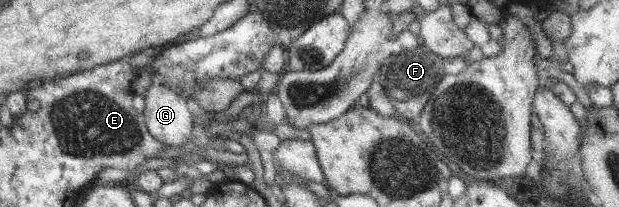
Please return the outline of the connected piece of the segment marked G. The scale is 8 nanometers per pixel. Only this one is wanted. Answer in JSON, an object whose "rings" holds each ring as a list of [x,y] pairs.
{"rings":[[[150,84],[143,97],[145,107],[142,114],[144,125],[146,130],[150,132],[150,136],[156,138],[164,146],[183,147],[185,144],[192,143],[191,129],[194,117],[188,111],[185,99],[162,84]]]}

